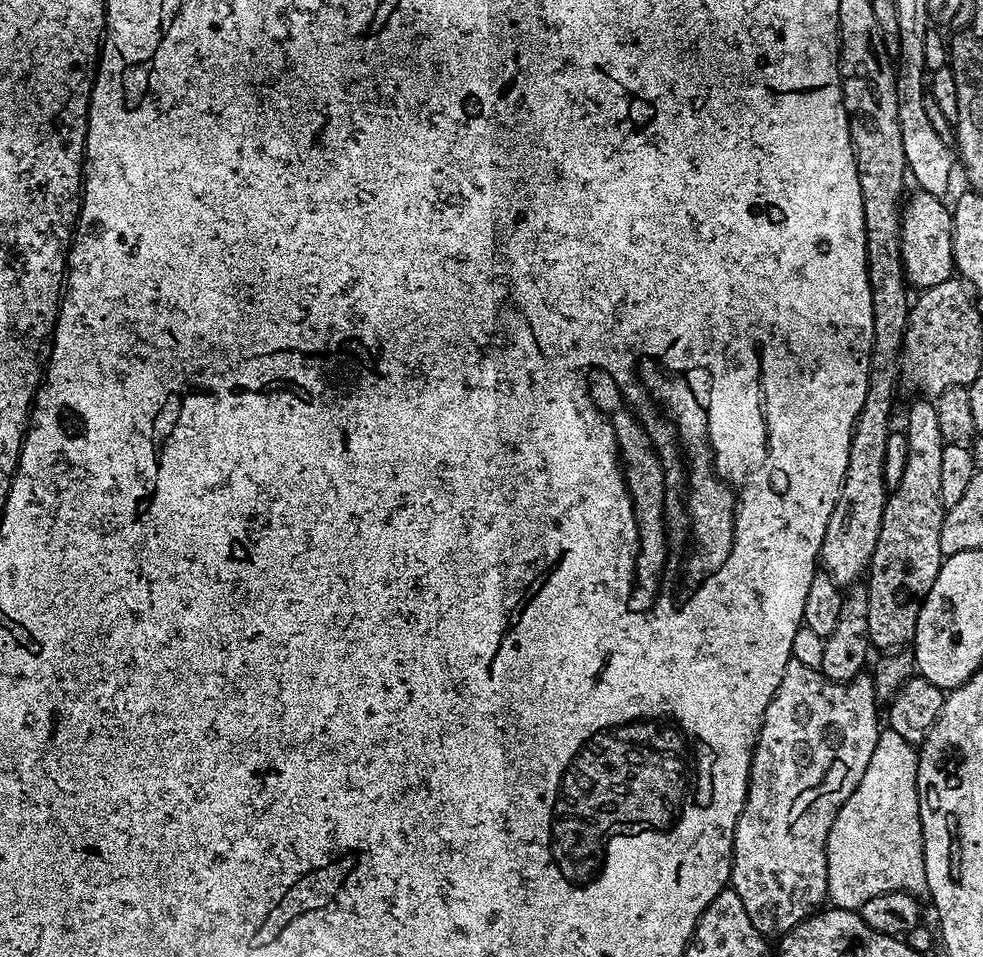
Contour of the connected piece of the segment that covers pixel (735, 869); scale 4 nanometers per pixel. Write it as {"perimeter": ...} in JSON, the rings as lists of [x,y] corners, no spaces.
{"perimeter":[[[789,660],[782,674],[782,682],[778,682],[778,690],[774,698],[766,706],[764,716],[760,719],[760,732],[756,736],[756,746],[752,749],[752,765],[748,771],[748,793],[742,806],[742,814],[738,818],[738,826],[734,830],[734,846],[732,847],[732,878],[730,887],[742,898],[742,906],[746,906],[746,914],[750,914],[750,922],[754,922],[757,930],[765,938],[779,938],[798,926],[809,916],[821,911],[822,905],[828,900],[828,835],[830,826],[834,826],[834,818],[838,810],[854,794],[858,782],[862,782],[862,774],[866,774],[866,766],[870,766],[870,754],[874,754],[874,746],[878,746],[878,738],[882,731],[882,720],[876,717],[876,691],[871,675],[855,676],[847,684],[839,684],[822,675],[819,668],[802,666],[802,662]]]}

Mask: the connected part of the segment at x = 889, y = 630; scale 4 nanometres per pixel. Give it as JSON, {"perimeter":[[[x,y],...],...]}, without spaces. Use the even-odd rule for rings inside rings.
{"perimeter":[[[916,398],[908,408],[908,449],[906,466],[898,486],[888,493],[882,514],[882,530],[874,546],[872,562],[866,573],[868,605],[866,622],[873,649],[895,650],[911,645],[916,639],[916,623],[934,578],[938,578],[942,554],[942,522],[946,511],[942,502],[942,450],[945,441],[938,410],[928,398]]]}

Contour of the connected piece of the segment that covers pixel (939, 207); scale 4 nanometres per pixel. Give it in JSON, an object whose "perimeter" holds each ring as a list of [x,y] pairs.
{"perimeter":[[[919,190],[913,193],[903,201],[900,210],[900,261],[904,267],[905,281],[913,289],[923,290],[953,279],[956,272],[952,241],[954,222],[951,207],[947,203],[944,205],[937,193]]]}

